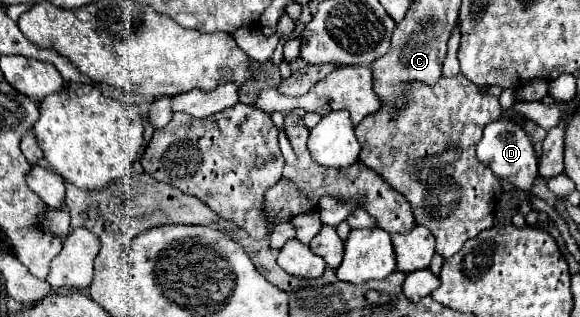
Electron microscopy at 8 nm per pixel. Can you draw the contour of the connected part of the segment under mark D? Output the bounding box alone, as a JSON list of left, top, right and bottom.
[476,118,538,190]

